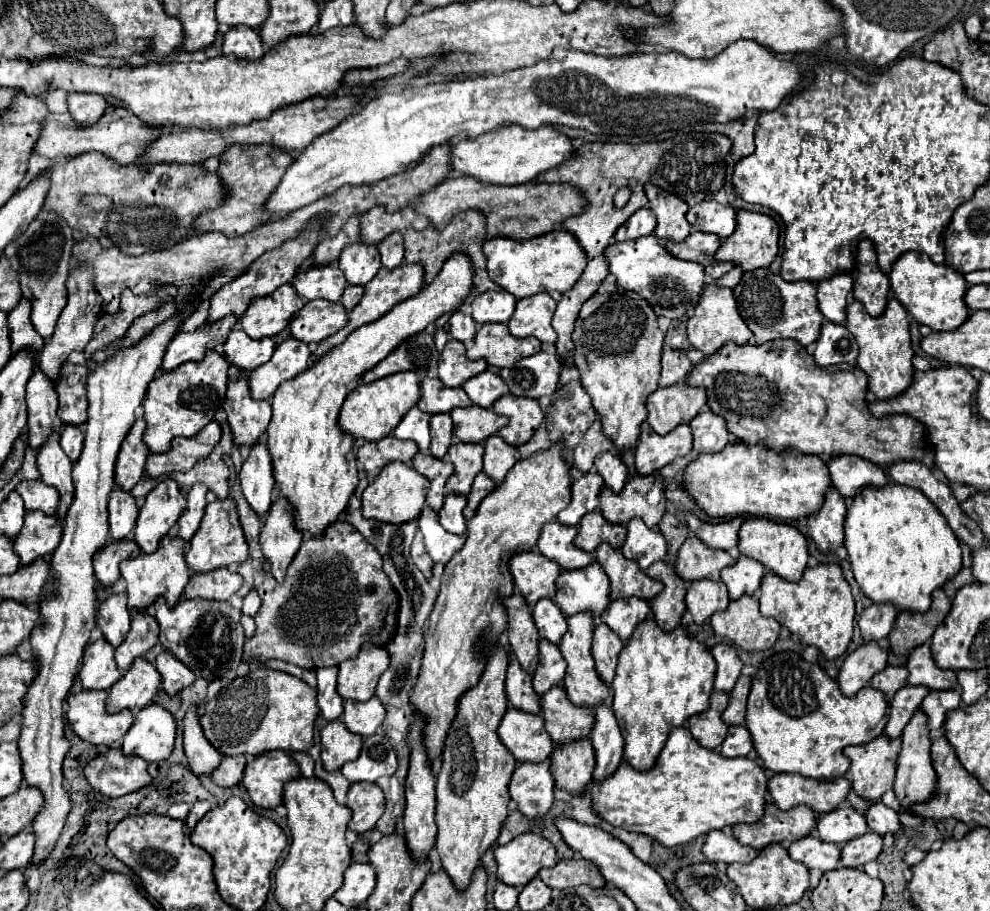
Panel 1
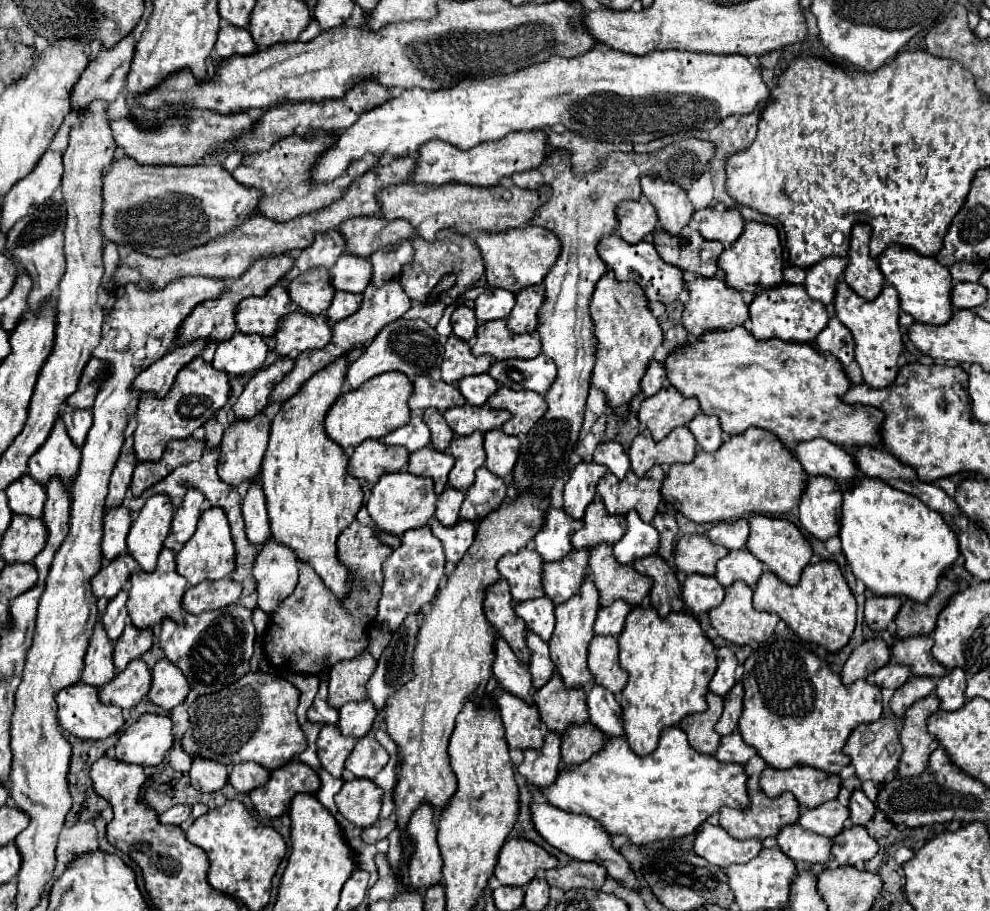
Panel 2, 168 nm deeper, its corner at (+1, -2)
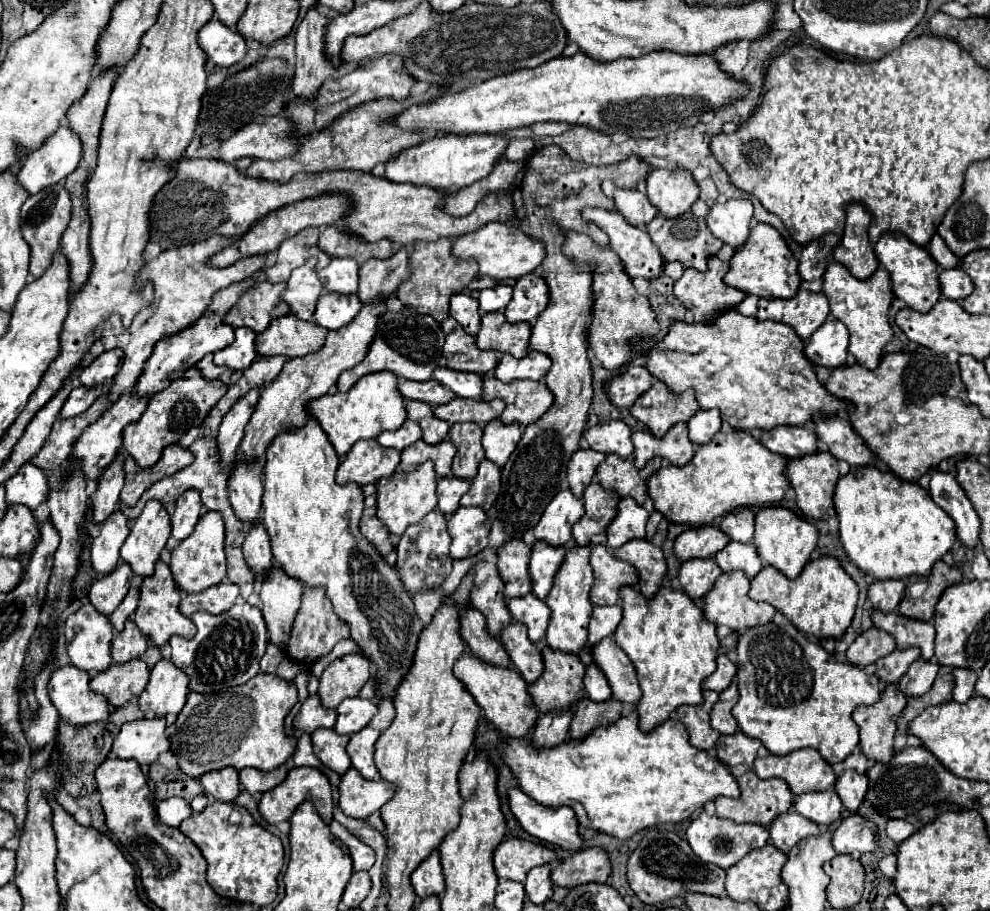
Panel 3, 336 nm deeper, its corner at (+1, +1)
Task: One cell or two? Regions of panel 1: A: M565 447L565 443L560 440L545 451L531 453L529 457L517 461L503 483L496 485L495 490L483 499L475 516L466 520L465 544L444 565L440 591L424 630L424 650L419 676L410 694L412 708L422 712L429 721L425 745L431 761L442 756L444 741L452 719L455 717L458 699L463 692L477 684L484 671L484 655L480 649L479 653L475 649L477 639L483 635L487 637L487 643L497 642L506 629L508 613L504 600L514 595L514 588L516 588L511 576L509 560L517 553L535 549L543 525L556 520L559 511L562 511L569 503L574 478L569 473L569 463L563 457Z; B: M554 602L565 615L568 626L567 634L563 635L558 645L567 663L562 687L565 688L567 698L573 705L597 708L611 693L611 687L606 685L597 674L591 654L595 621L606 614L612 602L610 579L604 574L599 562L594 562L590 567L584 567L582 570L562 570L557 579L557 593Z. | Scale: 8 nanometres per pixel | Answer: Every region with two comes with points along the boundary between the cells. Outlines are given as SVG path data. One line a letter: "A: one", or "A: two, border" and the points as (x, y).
A: one
B: two, border (566, 618), (571, 614), (587, 612), (595, 620)

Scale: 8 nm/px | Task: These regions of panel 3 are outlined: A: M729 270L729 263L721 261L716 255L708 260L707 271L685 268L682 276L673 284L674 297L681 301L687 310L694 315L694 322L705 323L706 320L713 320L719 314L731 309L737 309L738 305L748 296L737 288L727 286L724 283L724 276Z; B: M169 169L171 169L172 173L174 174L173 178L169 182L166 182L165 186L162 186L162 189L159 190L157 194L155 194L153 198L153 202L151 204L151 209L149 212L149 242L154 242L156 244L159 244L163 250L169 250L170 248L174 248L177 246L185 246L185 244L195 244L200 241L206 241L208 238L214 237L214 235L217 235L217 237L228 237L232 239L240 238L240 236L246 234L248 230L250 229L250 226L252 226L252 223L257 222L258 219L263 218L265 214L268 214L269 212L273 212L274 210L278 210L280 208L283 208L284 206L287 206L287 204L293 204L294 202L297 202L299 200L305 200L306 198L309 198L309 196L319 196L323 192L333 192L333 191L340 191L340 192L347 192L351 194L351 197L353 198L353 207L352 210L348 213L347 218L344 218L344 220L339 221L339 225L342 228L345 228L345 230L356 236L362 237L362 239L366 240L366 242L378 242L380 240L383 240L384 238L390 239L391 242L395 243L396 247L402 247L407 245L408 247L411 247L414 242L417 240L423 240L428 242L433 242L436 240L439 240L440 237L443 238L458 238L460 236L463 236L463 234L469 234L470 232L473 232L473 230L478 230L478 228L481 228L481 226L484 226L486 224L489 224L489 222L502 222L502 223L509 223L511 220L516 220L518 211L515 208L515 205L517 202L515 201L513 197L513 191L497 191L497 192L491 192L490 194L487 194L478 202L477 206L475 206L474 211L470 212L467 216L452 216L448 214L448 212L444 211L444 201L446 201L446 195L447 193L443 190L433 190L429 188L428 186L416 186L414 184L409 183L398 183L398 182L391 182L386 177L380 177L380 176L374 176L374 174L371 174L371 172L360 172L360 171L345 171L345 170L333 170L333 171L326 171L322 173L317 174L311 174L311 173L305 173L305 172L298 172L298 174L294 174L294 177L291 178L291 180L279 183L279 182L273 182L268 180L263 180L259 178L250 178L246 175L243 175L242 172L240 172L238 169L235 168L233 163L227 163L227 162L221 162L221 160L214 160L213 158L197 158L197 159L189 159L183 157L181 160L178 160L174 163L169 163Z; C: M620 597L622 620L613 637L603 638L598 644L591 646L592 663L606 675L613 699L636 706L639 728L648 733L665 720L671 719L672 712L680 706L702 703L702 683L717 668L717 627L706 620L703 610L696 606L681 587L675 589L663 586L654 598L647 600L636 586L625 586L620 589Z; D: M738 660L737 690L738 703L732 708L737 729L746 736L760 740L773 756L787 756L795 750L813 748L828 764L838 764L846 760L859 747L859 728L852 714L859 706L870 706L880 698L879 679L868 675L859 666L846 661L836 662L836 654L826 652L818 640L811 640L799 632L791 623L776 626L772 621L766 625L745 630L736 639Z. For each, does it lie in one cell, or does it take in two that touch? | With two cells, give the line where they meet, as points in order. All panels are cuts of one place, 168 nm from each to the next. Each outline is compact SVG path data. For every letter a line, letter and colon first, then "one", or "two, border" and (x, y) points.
A: one
B: one
C: two, border (613, 637), (615, 643), (628, 656), (635, 668), (640, 690), (635, 705)
D: one

